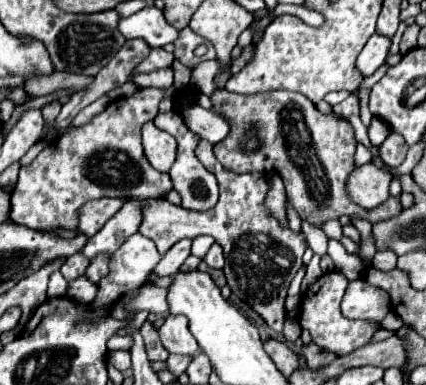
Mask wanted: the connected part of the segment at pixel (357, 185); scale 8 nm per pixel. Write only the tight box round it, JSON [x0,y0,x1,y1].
[347,165,391,209]

